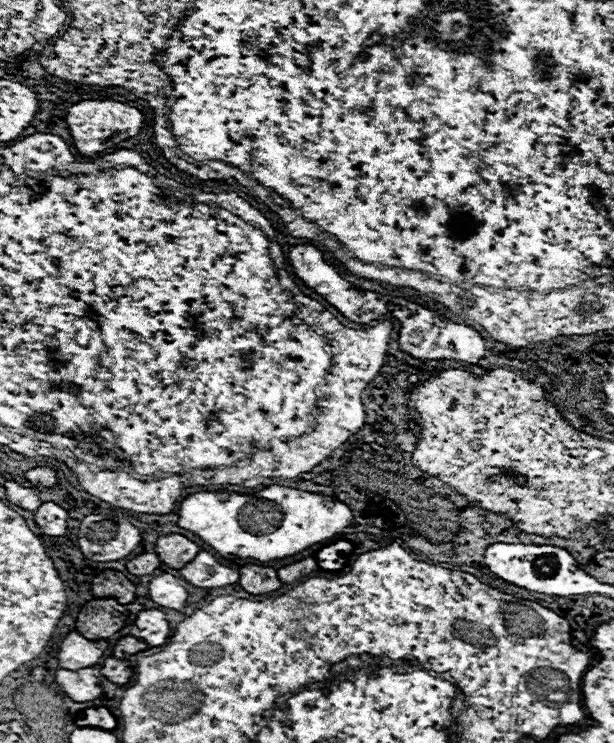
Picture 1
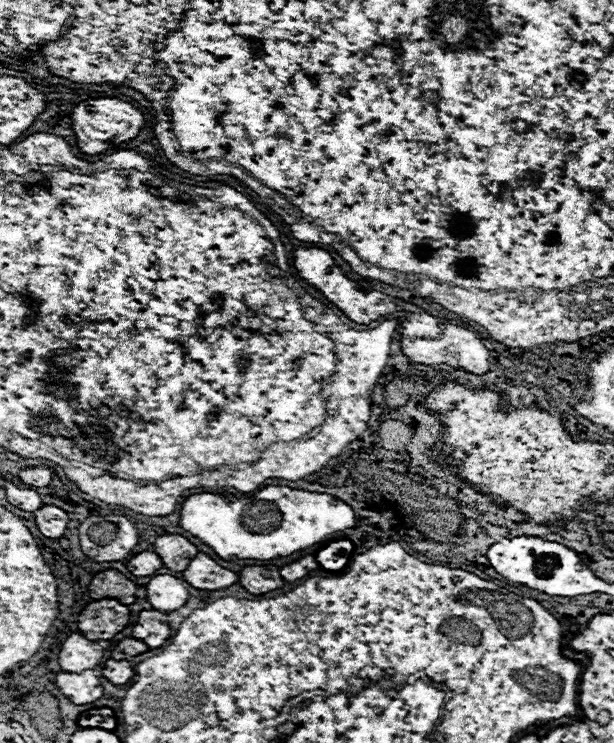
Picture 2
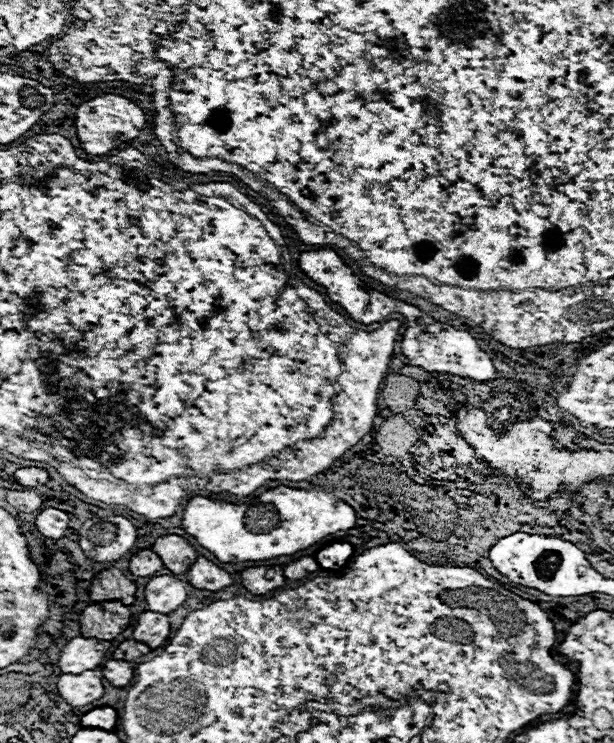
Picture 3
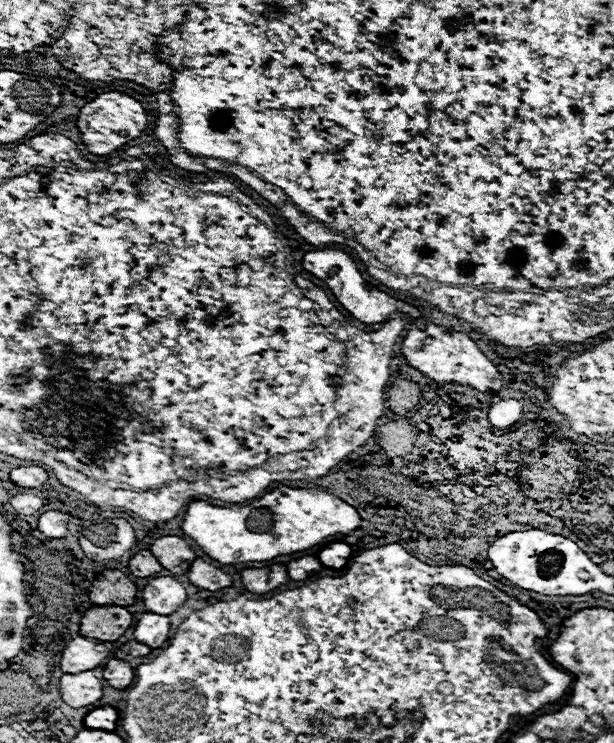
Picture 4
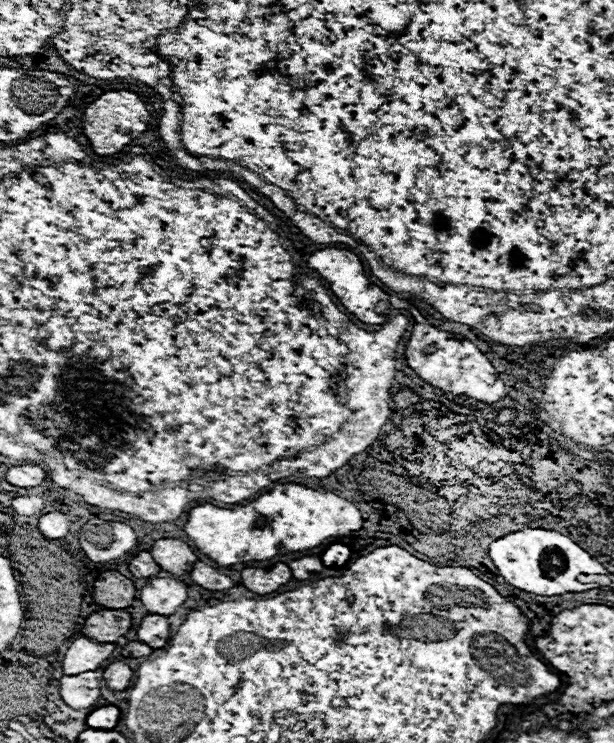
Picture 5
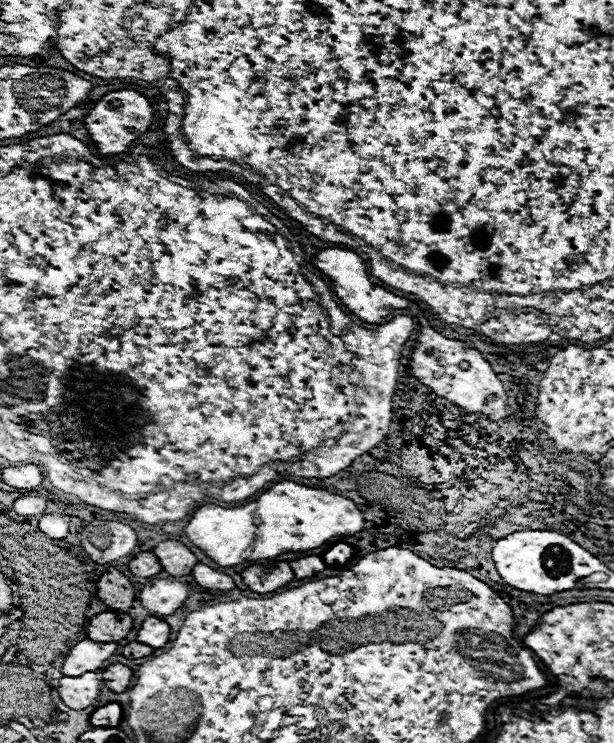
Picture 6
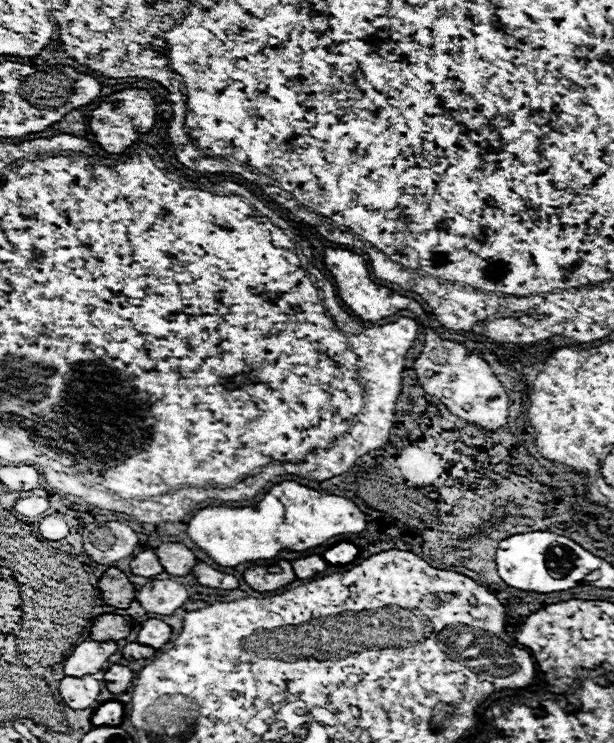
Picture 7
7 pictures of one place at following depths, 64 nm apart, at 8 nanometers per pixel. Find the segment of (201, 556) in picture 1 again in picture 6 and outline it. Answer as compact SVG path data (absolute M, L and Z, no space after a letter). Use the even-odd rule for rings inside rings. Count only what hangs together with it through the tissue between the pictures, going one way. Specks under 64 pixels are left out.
M196 564L192 570L194 580L210 590L232 590L234 588L234 580L228 574L222 574L206 564Z

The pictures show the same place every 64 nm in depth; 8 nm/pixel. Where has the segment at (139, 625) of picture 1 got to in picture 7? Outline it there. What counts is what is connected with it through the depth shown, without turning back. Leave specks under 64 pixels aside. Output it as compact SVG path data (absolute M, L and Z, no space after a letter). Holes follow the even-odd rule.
M150 618L150 620L144 622L144 626L142 626L136 642L148 644L148 646L152 646L152 648L158 650L158 648L162 648L170 640L170 636L172 636L172 628L166 622Z

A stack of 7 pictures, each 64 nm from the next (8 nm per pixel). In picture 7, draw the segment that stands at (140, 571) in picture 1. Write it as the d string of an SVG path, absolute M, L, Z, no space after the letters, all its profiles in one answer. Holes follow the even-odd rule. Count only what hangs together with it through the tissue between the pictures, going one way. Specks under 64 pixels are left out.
M146 550L146 552L140 552L132 562L130 562L130 568L132 568L132 574L134 576L144 576L144 578L150 578L150 576L156 576L156 574L162 574L164 568L156 556L154 550Z

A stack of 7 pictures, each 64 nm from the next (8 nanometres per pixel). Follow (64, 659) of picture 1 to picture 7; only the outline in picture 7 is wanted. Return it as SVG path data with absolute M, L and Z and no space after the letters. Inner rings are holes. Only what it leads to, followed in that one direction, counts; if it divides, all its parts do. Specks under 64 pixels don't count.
M86 640L78 644L72 654L64 662L64 674L66 676L86 676L96 674L102 670L104 662L118 650L118 644L114 640L108 642L94 642Z

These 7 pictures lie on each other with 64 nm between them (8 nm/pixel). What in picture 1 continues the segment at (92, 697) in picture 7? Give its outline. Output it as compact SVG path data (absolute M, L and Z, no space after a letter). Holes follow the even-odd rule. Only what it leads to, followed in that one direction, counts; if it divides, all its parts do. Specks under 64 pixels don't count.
M60 668L56 672L56 684L74 702L92 702L102 694L96 668L82 668L76 672Z

